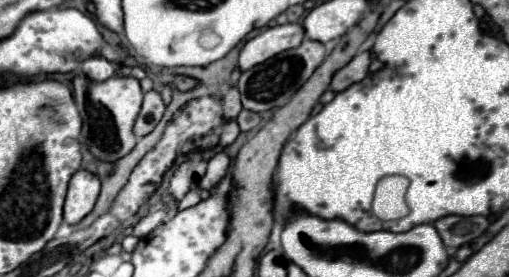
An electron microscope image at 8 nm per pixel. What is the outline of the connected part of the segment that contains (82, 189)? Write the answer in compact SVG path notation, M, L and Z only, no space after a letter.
M80 169L72 175L70 185L68 185L68 195L64 203L64 219L70 225L76 225L82 217L86 217L100 193L100 179L98 175Z

